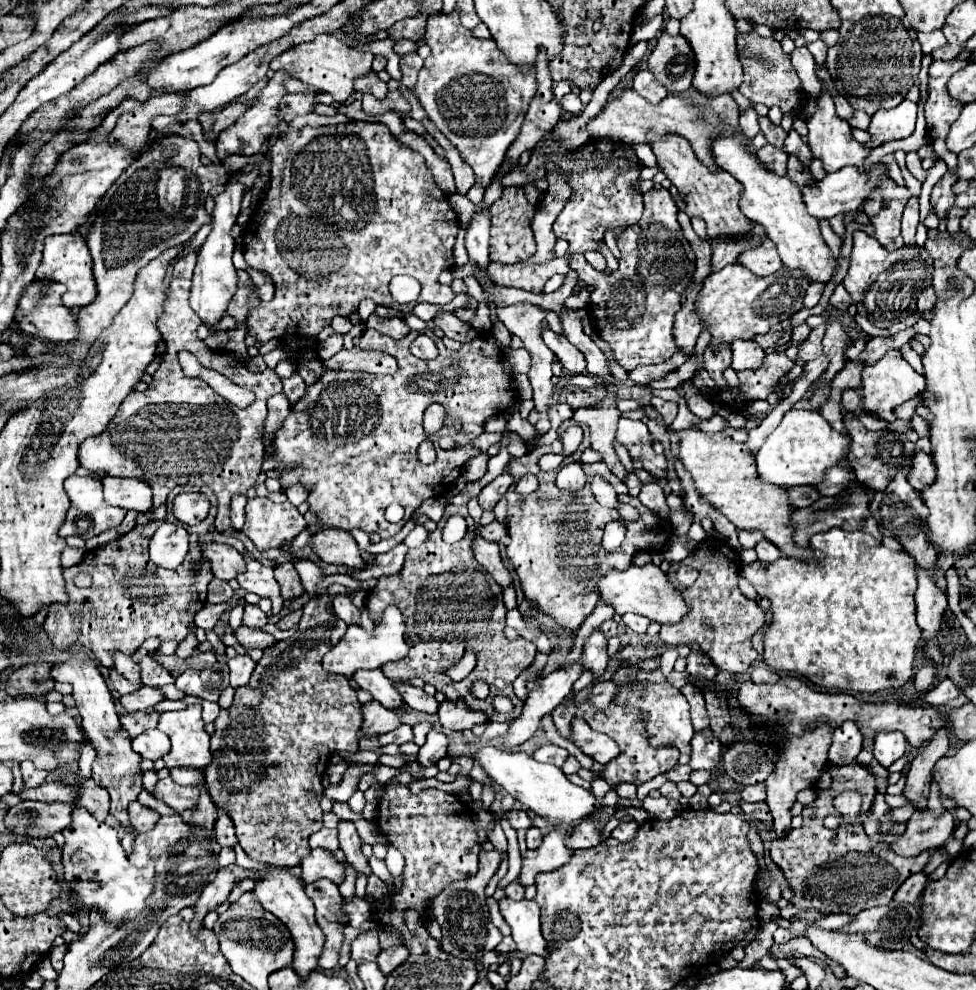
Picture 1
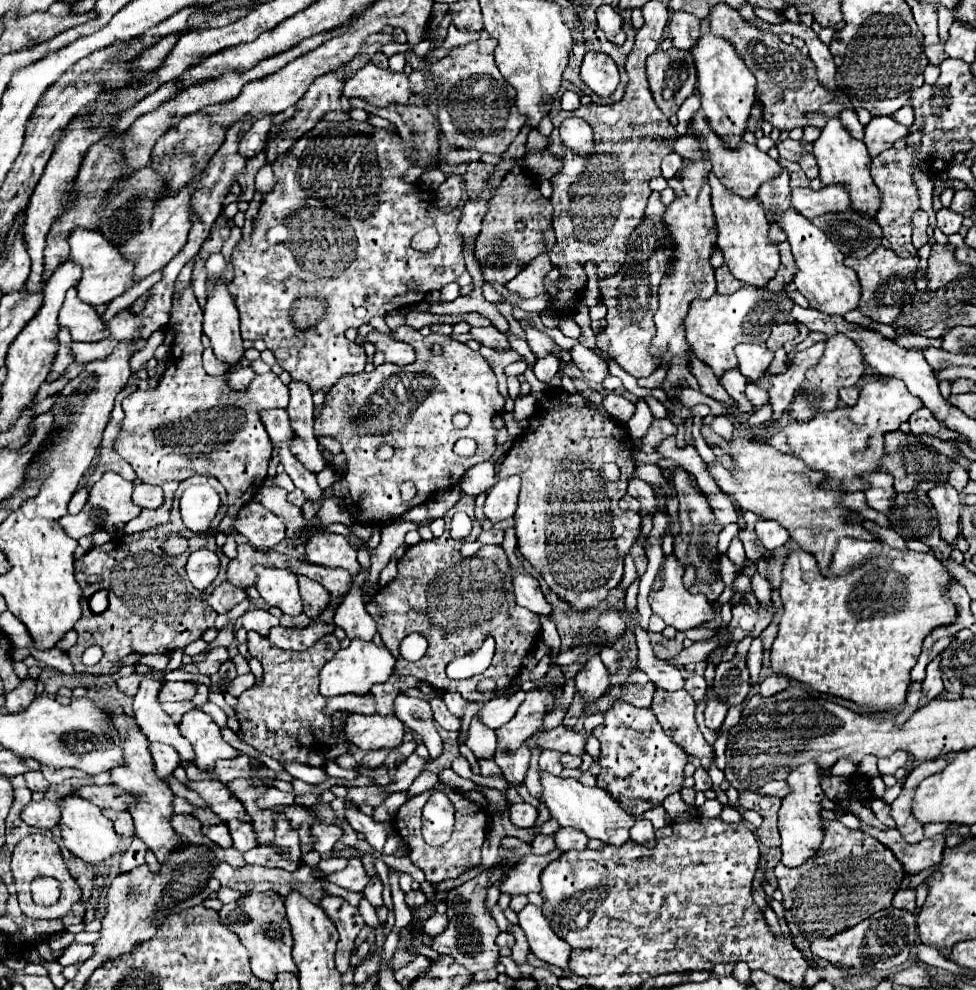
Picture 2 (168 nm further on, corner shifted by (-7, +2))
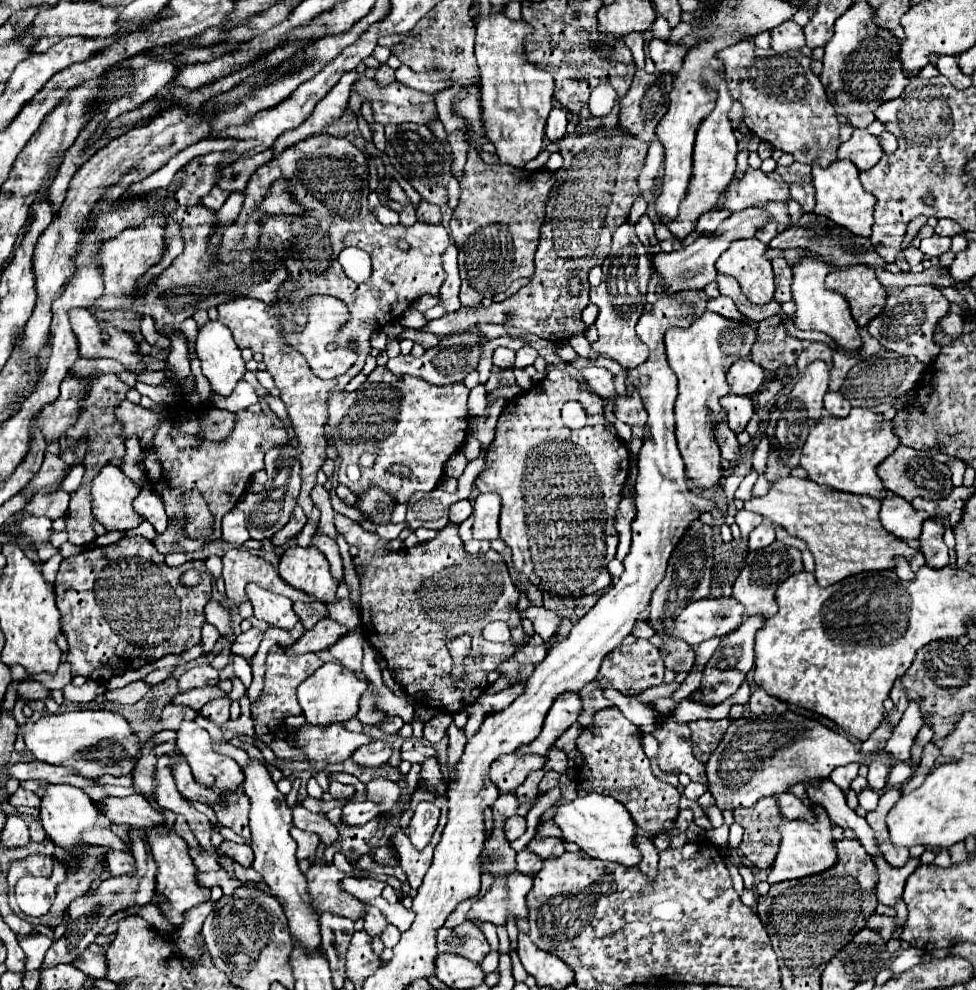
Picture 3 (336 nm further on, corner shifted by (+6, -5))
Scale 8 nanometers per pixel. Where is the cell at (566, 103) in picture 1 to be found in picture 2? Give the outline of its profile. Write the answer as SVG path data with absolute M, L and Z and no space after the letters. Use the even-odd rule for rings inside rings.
M566 91L562 97L560 97L560 107L564 111L574 111L580 107L580 95L574 93L574 91Z

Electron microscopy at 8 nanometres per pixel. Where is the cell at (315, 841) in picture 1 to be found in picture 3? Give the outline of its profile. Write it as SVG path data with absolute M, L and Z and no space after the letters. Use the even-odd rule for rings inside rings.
M295 826L291 828L291 836L293 836L293 840L297 842L297 858L299 858L299 860L309 858L309 856L315 852L317 844L319 844L319 836L317 836L317 834L313 834L313 832L303 832L303 830L295 828Z

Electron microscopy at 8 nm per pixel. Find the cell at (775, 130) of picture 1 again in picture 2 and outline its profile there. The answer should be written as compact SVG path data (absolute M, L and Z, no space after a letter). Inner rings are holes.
M784 139L784 141L776 141L776 149L780 151L782 159L798 161L802 151L812 151L812 145L802 143L802 141L794 141L794 139Z

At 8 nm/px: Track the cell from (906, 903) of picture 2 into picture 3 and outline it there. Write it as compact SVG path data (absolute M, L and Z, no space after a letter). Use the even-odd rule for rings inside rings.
M871 914L871 918L867 920L867 926L875 932L879 932L879 936L889 942L891 940L891 932L895 928L895 918L889 916L879 916L879 914Z

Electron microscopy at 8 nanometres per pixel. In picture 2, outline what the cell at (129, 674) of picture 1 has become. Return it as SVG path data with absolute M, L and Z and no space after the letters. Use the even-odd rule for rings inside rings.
M144 673L140 689L134 697L134 719L140 725L142 733L148 737L148 741L168 743L180 753L180 759L184 763L192 763L192 747L188 747L188 741L180 735L176 723L162 711L158 703L158 691L160 679Z

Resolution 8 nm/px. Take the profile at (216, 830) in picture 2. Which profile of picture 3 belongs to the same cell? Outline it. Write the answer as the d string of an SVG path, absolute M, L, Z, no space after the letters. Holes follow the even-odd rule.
M201 846L191 848L189 854L191 854L195 866L199 868L199 872L211 872L211 870L219 870L219 868L221 868L219 862L217 862L217 858L215 858L213 854L207 854Z

